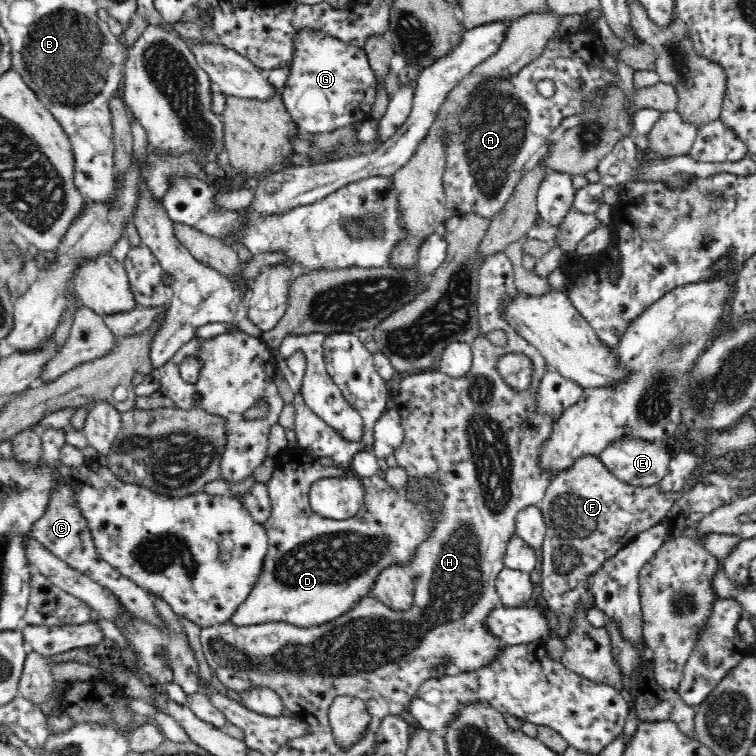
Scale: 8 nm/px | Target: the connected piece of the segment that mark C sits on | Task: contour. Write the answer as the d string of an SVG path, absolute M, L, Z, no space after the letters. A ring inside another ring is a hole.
M46 429L39 433L43 444L42 460L46 461L46 465L50 469L50 477L55 480L55 486L53 487L52 494L50 494L50 500L48 500L48 506L46 506L44 514L32 524L30 532L54 556L57 556L72 568L89 576L94 582L110 590L134 617L144 619L146 623L150 623L156 629L160 629L160 633L164 635L164 642L169 643L169 628L165 620L157 613L155 602L150 599L150 595L144 589L138 587L132 580L120 574L116 567L110 566L108 562L103 561L99 557L87 520L82 516L82 511L77 507L77 496L75 495L74 487L68 485L64 481L64 477L59 474L59 468L62 466L60 455L61 448L65 445L65 433L62 429Z

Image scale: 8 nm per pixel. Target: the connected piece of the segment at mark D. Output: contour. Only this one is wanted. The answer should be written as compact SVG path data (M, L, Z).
M287 448L276 460L276 468L272 473L272 478L268 482L267 490L271 500L271 515L268 520L263 523L267 530L269 538L269 547L267 548L267 555L260 576L252 589L252 592L246 597L246 600L237 608L237 611L232 615L229 620L230 623L236 626L252 626L257 624L266 624L273 622L284 622L292 625L296 625L302 628L315 627L316 625L326 624L347 612L350 612L356 604L358 604L364 597L372 595L373 584L376 582L377 576L382 570L394 565L409 566L411 560L417 553L417 548L424 542L427 541L433 533L433 528L437 523L437 516L441 513L441 500L437 498L437 492L440 488L440 483L436 479L432 479L431 476L416 476L416 479L408 480L407 484L400 489L394 489L390 487L386 480L382 480L378 475L364 478L364 502L360 506L360 510L356 513L356 516L350 517L346 520L332 520L328 517L320 516L312 510L308 491L312 483L318 482L326 477L340 476L343 474L342 469L336 466L323 466L319 461L318 457L306 453L305 450L298 448Z

